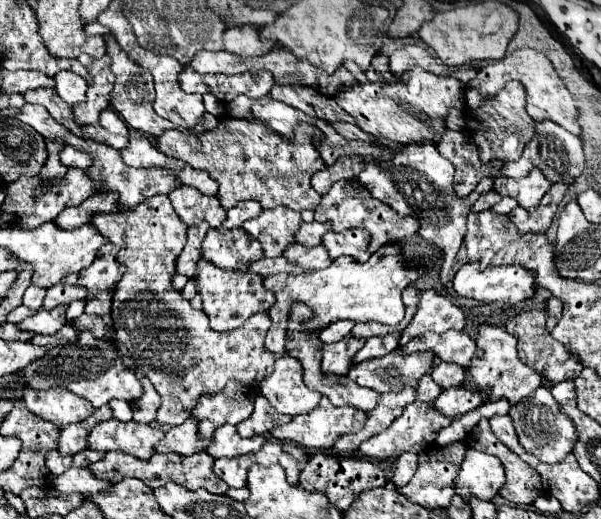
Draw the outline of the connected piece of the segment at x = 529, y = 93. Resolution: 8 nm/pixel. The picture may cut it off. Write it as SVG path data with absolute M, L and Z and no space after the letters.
M530 47L516 49L512 55L506 55L504 59L494 61L490 65L486 65L484 69L480 69L478 75L466 85L466 93L464 93L466 105L470 109L478 109L482 105L482 101L492 99L504 87L504 83L510 79L518 79L526 87L526 111L534 121L546 121L548 119L548 121L554 121L560 127L568 129L570 133L580 135L578 109L576 109L568 89L564 87L562 79L556 75L552 61L542 51L536 51Z

